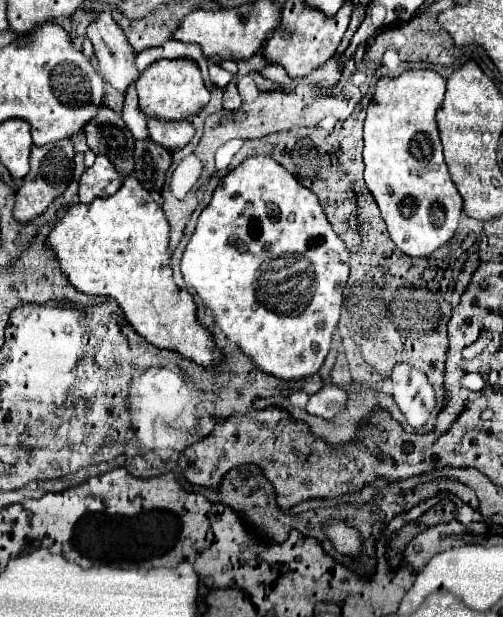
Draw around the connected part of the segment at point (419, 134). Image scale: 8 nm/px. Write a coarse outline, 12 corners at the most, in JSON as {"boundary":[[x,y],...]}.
{"boundary":[[437,71],[381,77],[365,183],[393,243],[429,257],[463,199],[435,123]]}

